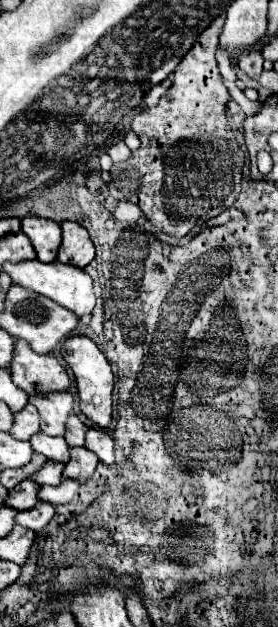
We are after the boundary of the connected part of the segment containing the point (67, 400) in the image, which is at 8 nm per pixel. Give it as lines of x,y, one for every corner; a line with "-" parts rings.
54,392
52,396
30,396
40,412
42,432
48,436
64,436
66,420
74,410
74,398
70,392

